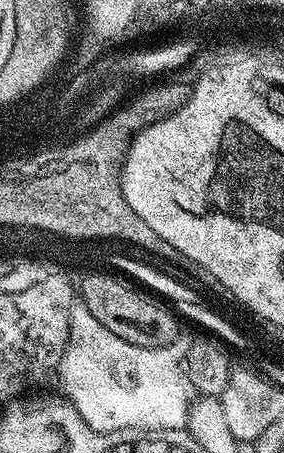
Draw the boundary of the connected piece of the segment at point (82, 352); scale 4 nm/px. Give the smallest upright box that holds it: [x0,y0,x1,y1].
[58,300,194,433]

